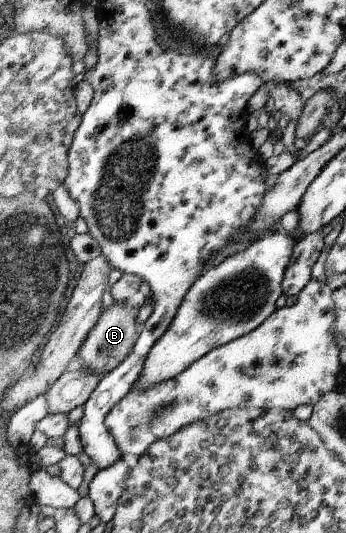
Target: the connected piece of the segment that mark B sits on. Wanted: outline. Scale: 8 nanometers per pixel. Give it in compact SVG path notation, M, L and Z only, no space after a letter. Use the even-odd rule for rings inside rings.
M114 301L112 306L102 310L96 324L90 329L86 338L81 342L78 356L82 360L82 368L105 377L111 370L120 366L134 350L139 339L141 327L136 321L138 310L126 301Z

